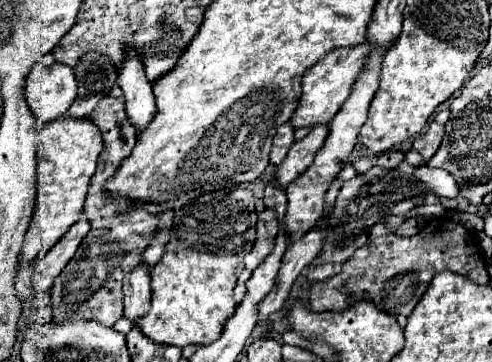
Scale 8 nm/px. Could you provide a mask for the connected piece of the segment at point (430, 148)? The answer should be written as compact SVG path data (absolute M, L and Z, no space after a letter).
M433 121L429 125L429 129L421 137L415 139L413 149L417 149L425 157L425 161L429 161L435 155L435 151L439 149L443 135L445 135L445 125L439 125L439 123Z

